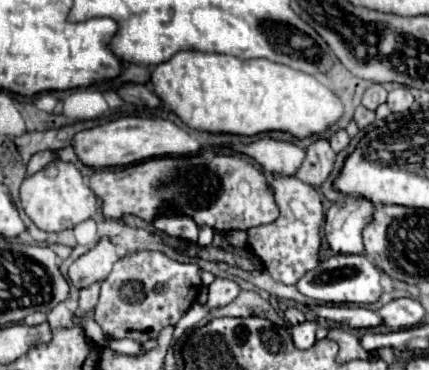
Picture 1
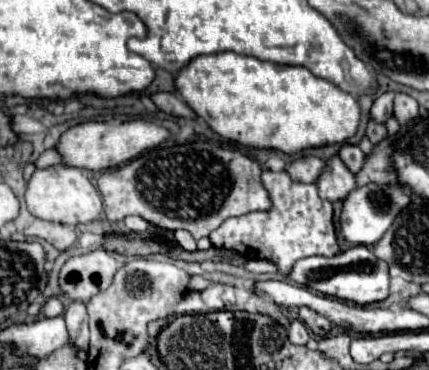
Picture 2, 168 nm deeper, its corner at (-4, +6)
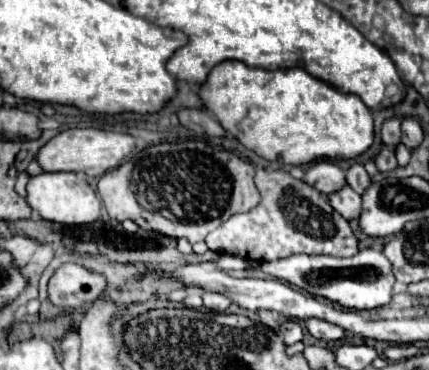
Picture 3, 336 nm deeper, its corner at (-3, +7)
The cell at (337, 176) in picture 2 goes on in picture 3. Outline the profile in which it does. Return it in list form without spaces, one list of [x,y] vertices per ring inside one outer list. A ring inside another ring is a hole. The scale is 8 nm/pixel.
[[[343,187],[337,193],[329,195],[329,203],[331,207],[341,213],[347,221],[357,219],[361,215],[361,197],[351,189],[351,187]]]

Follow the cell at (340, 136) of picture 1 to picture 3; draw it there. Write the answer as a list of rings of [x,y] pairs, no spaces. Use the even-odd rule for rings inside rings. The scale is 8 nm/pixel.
[[[355,163],[355,165],[349,167],[349,171],[347,171],[347,183],[349,183],[349,187],[351,187],[355,193],[363,195],[365,189],[371,185],[371,179],[369,179],[365,167],[359,165],[359,163]]]

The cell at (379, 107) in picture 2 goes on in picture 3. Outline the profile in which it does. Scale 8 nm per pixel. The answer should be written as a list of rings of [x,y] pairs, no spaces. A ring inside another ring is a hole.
[[[395,117],[385,121],[383,129],[381,129],[381,139],[389,149],[395,151],[395,147],[401,143],[401,121]]]

